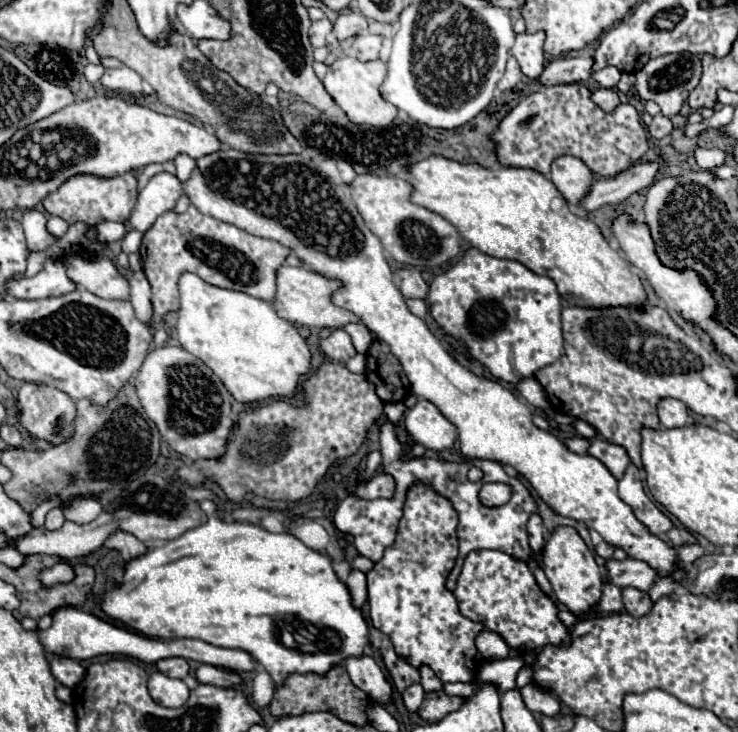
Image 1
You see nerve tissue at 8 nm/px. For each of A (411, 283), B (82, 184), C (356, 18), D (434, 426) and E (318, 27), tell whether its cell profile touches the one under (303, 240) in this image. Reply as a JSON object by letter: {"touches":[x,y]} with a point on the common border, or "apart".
{"A":{"touches":[399,290]},"B":{"touches":[134,207]},"C":"apart","D":{"touches":[443,415]},"E":"apart"}

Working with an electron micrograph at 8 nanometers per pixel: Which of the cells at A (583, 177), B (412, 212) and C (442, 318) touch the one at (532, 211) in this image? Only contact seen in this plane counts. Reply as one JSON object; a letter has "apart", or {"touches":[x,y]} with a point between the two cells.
{"A":{"touches":[559,192]},"B":{"touches":[431,210]},"C":{"touches":[521,263]}}

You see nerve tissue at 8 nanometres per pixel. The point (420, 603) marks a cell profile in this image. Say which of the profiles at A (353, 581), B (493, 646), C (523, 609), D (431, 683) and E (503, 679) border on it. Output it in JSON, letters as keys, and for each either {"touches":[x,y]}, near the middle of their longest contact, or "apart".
{"A":{"touches":[366,586]},"B":{"touches":[476,645]},"C":{"touches":[464,615]},"D":{"touches":[432,670]},"E":{"touches":[476,674]}}

